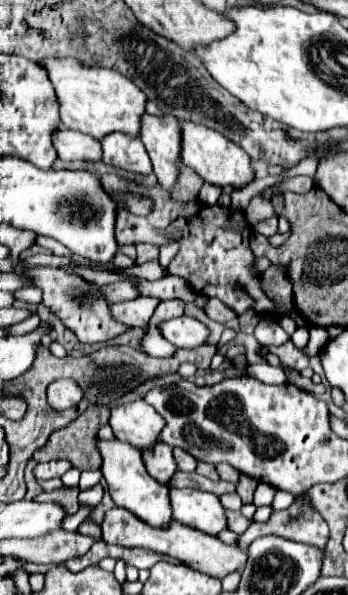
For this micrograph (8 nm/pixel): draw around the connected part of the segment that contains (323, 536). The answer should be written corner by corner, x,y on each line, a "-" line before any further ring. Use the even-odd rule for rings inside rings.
291,504
287,510
273,512
271,520
261,524
253,522
239,538
239,548
247,548
251,540
255,540
261,534
277,534
287,540
311,544
317,548
323,548
329,540
329,530
323,518
317,512
311,512
307,504

